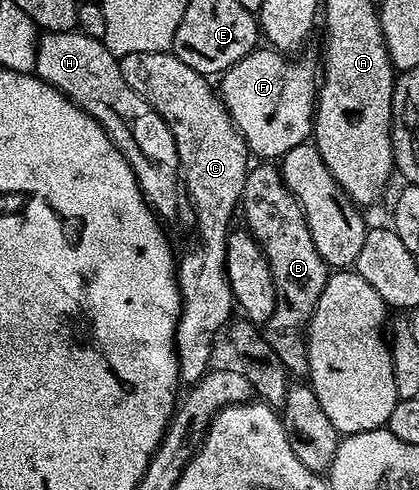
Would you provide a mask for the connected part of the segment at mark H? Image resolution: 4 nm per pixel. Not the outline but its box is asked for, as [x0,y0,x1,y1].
[35,32,195,231]

